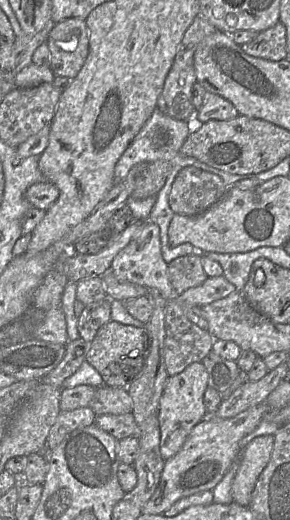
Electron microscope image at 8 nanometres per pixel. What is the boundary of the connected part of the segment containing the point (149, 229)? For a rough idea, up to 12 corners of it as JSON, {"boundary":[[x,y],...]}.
{"boundary":[[149,220],[117,254],[110,271],[168,301],[178,296]]}

